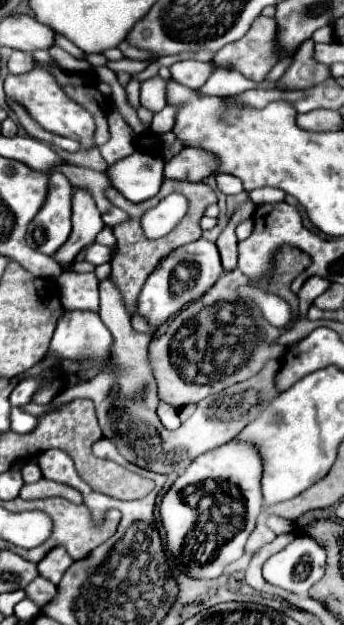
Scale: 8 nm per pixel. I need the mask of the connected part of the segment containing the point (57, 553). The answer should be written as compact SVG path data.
M54 547L40 563L38 563L39 574L58 585L65 571L74 561L68 557L68 553L62 547Z

